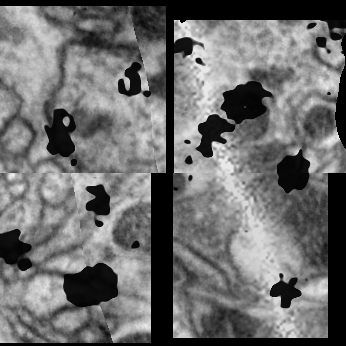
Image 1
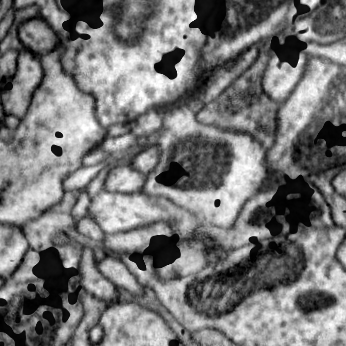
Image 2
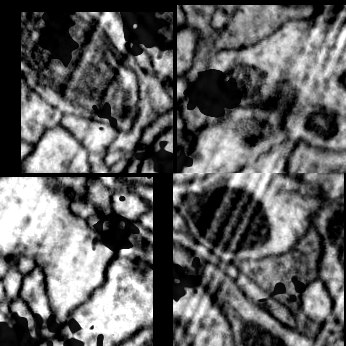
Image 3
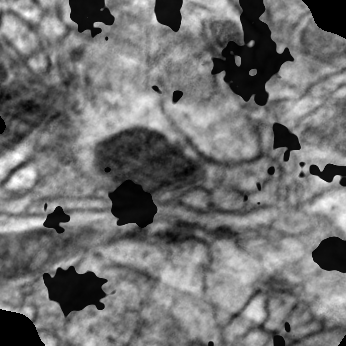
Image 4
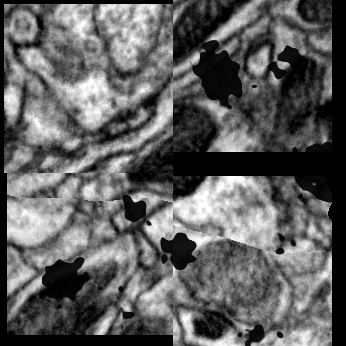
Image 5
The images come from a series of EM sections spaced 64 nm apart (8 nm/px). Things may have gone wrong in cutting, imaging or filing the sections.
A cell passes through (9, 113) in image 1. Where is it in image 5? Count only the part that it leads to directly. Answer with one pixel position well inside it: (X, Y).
(12, 103)

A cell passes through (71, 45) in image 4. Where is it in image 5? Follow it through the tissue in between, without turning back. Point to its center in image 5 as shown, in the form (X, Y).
(300, 213)

